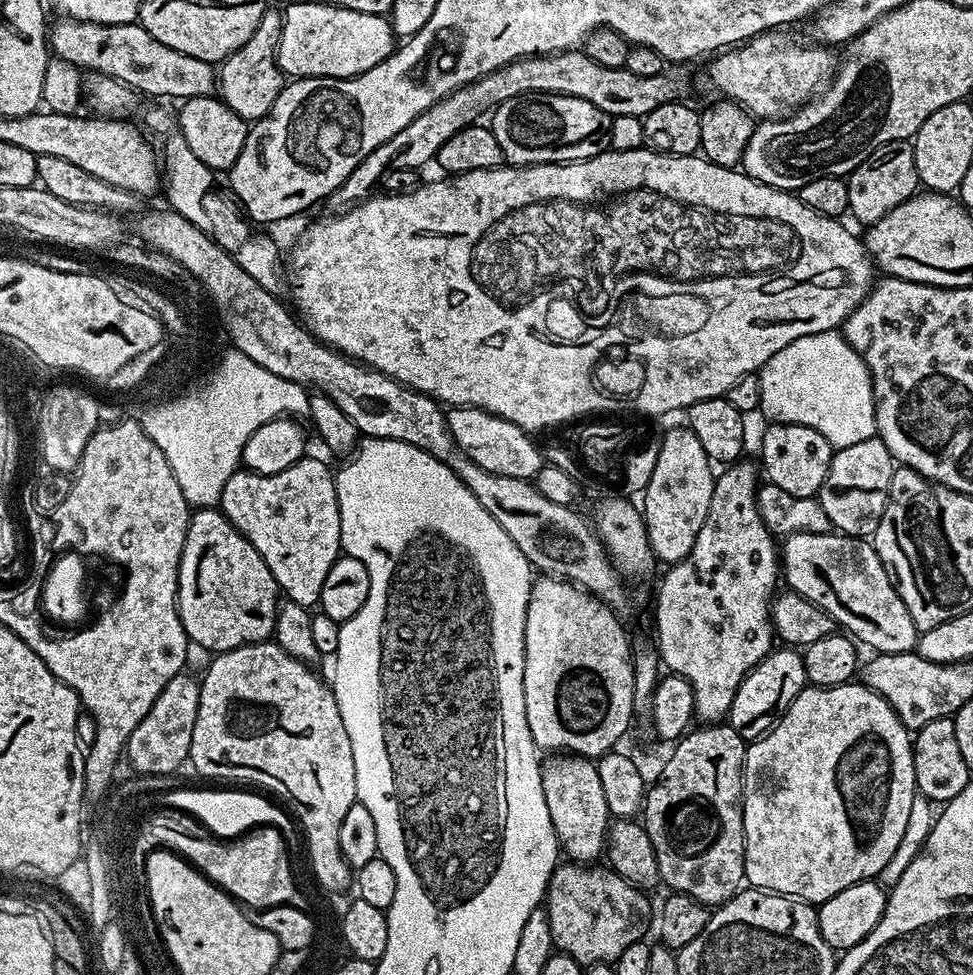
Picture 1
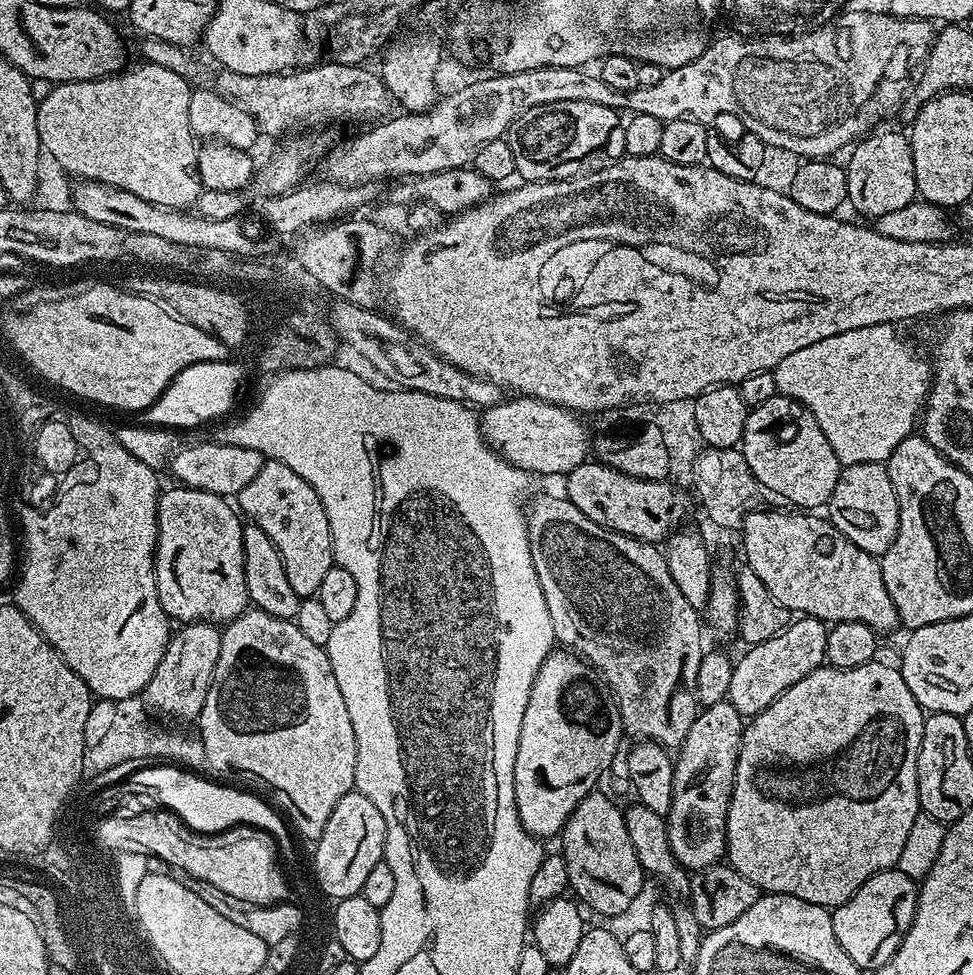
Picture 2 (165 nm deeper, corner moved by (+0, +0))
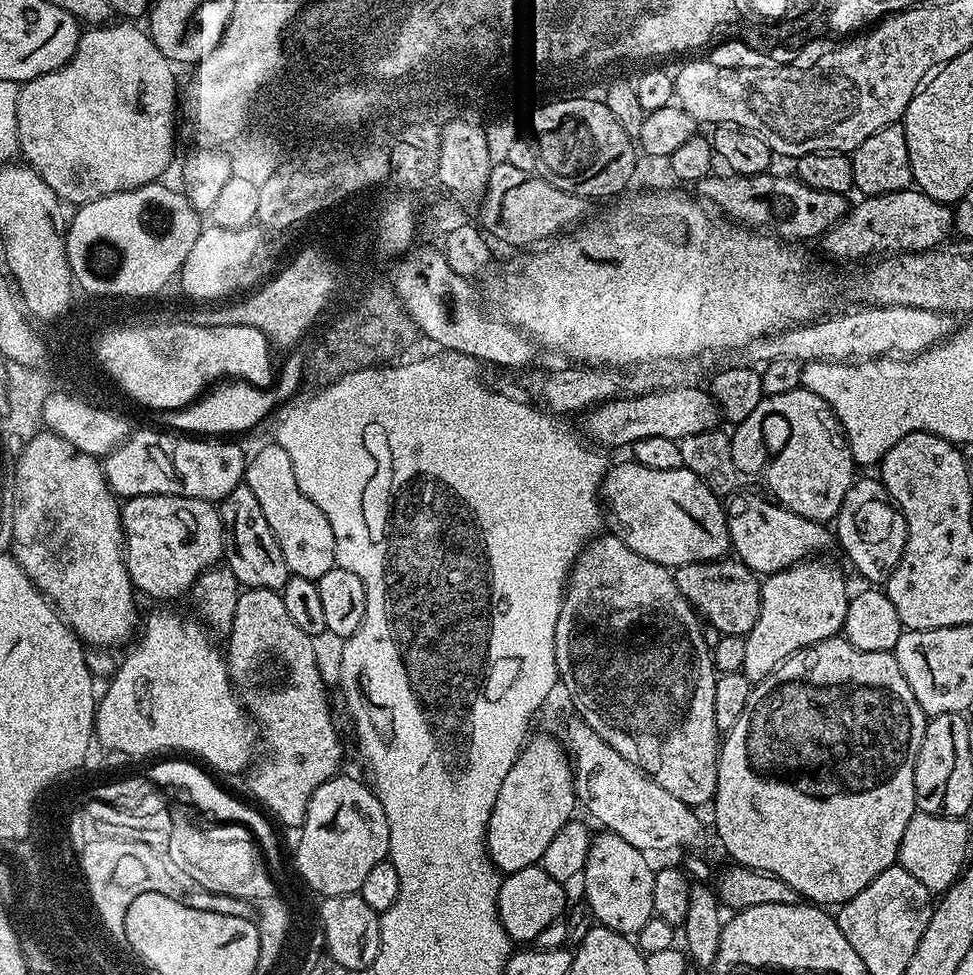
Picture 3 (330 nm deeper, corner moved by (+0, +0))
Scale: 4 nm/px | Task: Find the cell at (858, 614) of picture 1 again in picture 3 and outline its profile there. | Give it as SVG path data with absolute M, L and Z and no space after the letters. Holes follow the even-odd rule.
M737 491L727 497L726 515L728 518L728 538L730 548L738 559L757 574L771 574L781 572L792 564L798 564L824 554L831 544L834 536L828 532L823 523L810 518L802 518L794 514L789 508L781 508L771 499L763 500L752 492Z

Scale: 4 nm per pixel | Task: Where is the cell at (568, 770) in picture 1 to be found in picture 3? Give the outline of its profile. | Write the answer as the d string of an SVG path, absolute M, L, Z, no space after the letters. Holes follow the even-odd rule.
M600 830L593 835L582 873L583 899L590 906L593 917L603 927L615 932L635 934L652 919L654 868L653 865L648 865L648 860L645 853L630 846L626 838L618 838L618 834Z

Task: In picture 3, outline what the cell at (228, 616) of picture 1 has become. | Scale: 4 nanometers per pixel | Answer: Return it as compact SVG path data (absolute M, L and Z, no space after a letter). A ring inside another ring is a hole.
M129 496L123 501L120 521L124 527L124 561L132 579L133 589L137 593L143 594L145 592L146 595L153 596L156 600L172 600L175 596L182 595L183 592L185 595L200 575L208 568L217 567L221 563L224 554L224 523L220 521L220 513L215 503L185 496Z

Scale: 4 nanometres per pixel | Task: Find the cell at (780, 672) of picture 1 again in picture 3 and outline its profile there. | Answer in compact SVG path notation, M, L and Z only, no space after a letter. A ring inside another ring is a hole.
M812 558L807 562L792 564L781 572L773 572L763 577L760 586L760 613L758 622L744 637L746 642L746 662L742 669L745 678L753 682L765 680L779 664L786 662L798 650L814 646L826 638L837 635L843 629L850 591L844 581L844 572L832 564L823 564L823 559Z

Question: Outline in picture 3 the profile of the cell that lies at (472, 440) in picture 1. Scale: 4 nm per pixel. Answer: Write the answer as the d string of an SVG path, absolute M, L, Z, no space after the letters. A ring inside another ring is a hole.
M693 386L661 388L654 392L645 392L643 396L629 396L607 400L598 404L587 413L588 432L597 440L597 445L605 449L630 446L638 438L670 438L680 441L690 438L690 434L711 432L717 427L716 420L721 419L720 409L712 399L711 391Z

